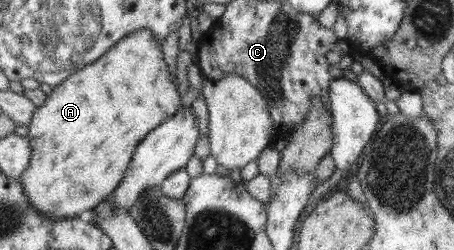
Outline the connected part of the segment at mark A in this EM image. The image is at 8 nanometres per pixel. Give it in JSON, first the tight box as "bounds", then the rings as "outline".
{"bounds":[20,30,181,219],"outline":[[[138,30],[124,36],[114,48],[106,50],[98,60],[74,72],[53,87],[50,95],[32,115],[30,132],[31,157],[20,182],[29,203],[51,219],[76,217],[108,200],[122,182],[137,144],[164,120],[181,108],[177,82],[170,75],[158,40],[150,30]]]}

